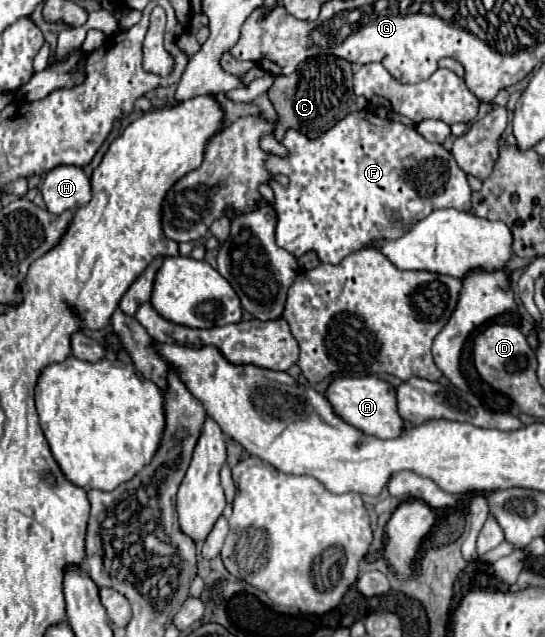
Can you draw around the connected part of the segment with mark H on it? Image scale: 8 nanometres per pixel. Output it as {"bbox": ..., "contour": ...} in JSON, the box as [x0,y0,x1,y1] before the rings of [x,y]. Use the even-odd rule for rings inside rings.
{"bbox":[42,165,92,215],"contour":[[[60,165],[44,177],[42,199],[46,209],[54,215],[66,209],[78,209],[92,199],[90,179],[80,167]]]}

